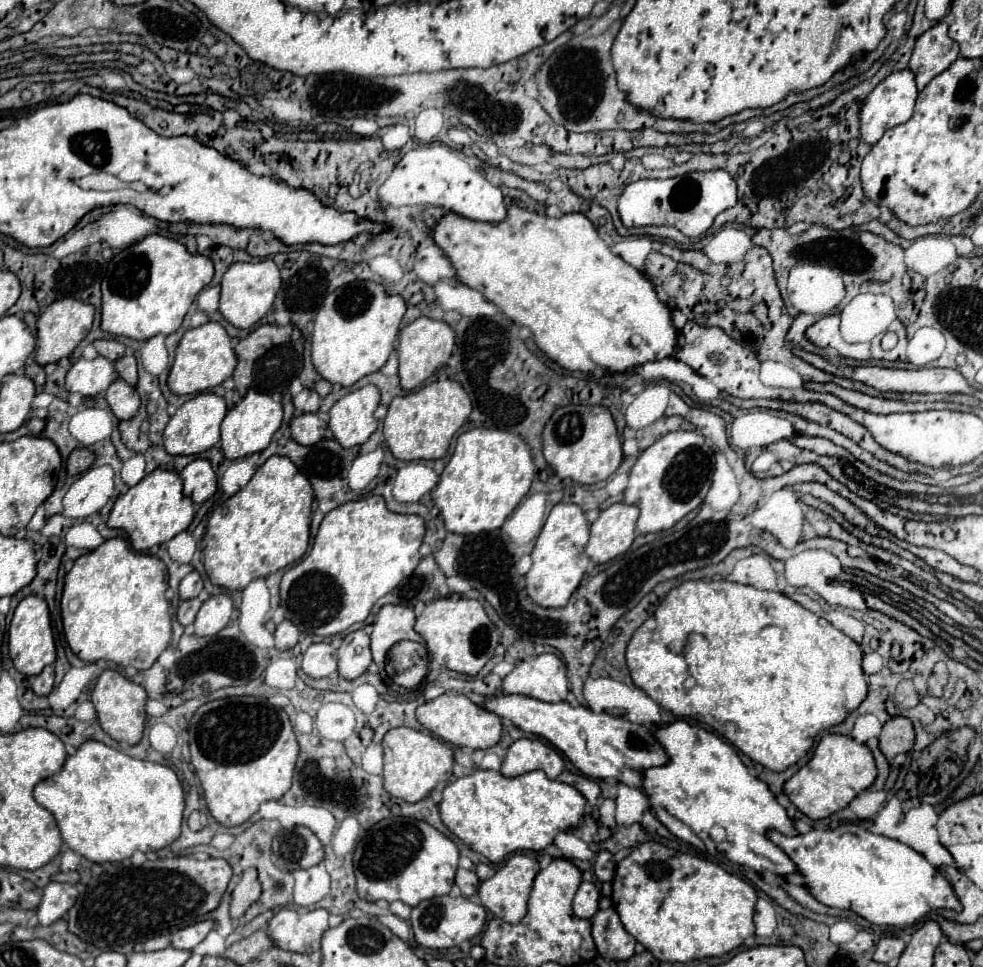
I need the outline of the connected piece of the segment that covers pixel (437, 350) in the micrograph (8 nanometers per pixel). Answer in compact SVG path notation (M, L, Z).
M419 317L413 323L409 323L399 337L399 347L397 347L397 357L399 357L399 379L401 379L401 389L411 391L419 387L423 381L427 381L435 371L447 365L451 351L455 345L455 331L443 323L443 321L433 321L429 317Z

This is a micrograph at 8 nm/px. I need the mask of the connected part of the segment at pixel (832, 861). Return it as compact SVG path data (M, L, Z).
M845 823L837 829L815 829L797 837L771 831L767 837L791 857L817 901L827 907L851 909L873 925L907 927L935 909L961 911L947 877L921 853L901 841L873 835L861 825Z

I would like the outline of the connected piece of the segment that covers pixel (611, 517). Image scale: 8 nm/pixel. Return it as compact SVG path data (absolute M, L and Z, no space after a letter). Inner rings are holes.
M615 503L611 507L607 507L605 511L601 511L599 519L591 525L591 539L585 547L585 555L595 561L595 563L607 563L611 559L615 559L617 555L625 553L633 539L635 539L635 523L637 523L639 511L633 505L625 505L625 503Z

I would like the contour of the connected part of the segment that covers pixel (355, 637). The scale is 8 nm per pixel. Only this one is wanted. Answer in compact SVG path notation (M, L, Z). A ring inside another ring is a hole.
M365 629L349 633L337 653L339 663L339 675L343 679L357 679L367 671L371 665L371 651L369 651L369 635Z

